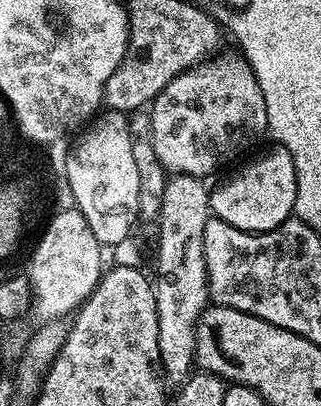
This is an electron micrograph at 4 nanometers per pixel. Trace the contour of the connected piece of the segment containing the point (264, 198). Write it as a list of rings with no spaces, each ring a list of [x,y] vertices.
[[[272,146],[272,151],[256,157],[247,163],[228,183],[210,192],[212,216],[229,225],[233,229],[241,229],[249,233],[265,233],[277,229],[295,213],[297,201],[297,174],[293,158],[287,148]]]

